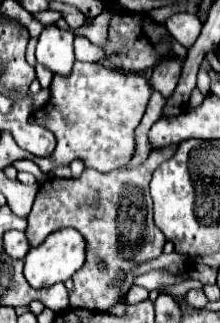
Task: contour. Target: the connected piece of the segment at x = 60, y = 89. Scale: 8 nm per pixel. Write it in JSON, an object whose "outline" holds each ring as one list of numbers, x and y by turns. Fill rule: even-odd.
{"outline":[[74,62,70,76,56,74,50,88,50,100,34,112,32,122,48,128,56,136,56,150,48,158,38,158,30,152,22,154,22,158,34,160,42,172,50,172,60,164,70,164,74,158,82,158,88,168,96,168,98,172,128,166,136,150,134,130,142,120,152,94,150,82,138,72]]}

